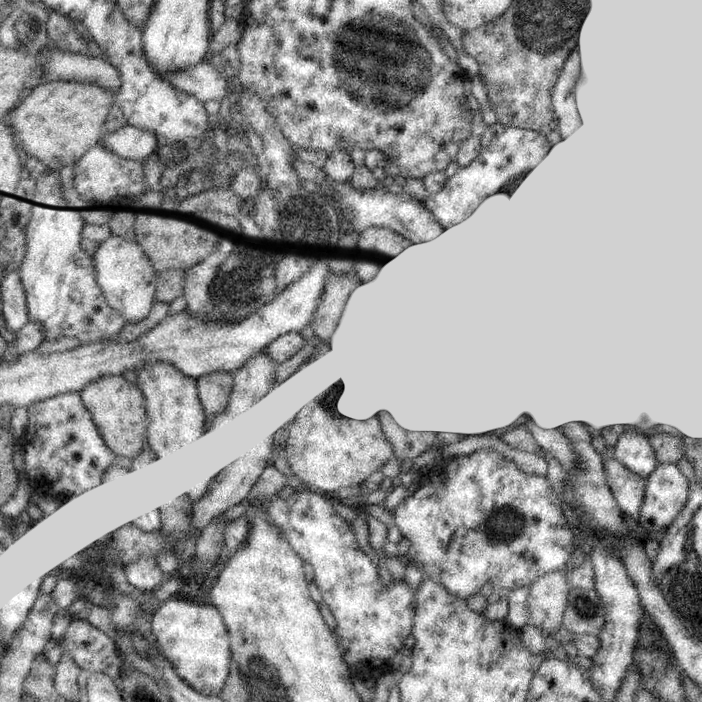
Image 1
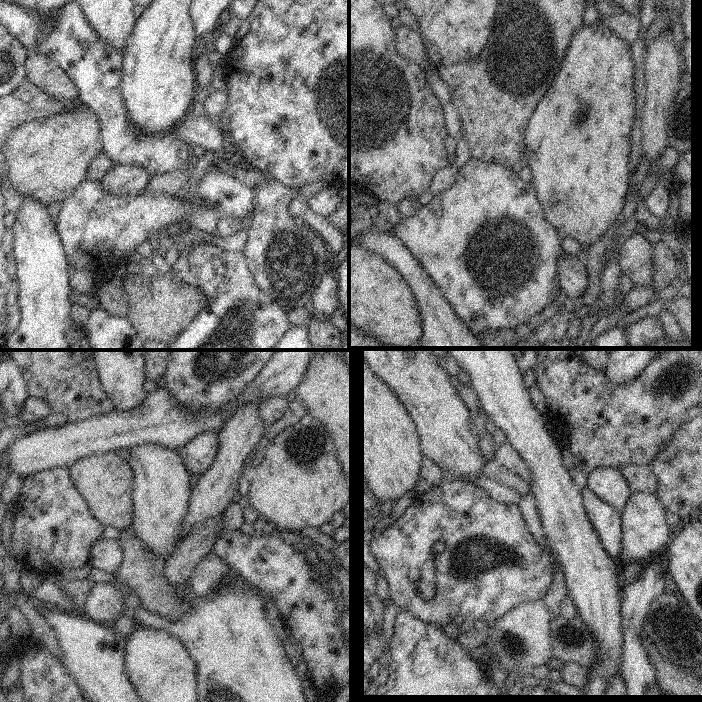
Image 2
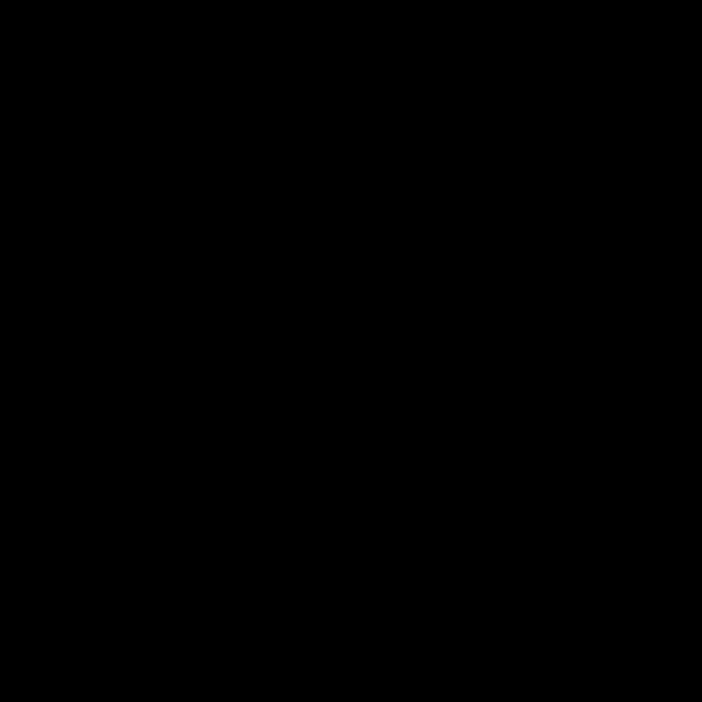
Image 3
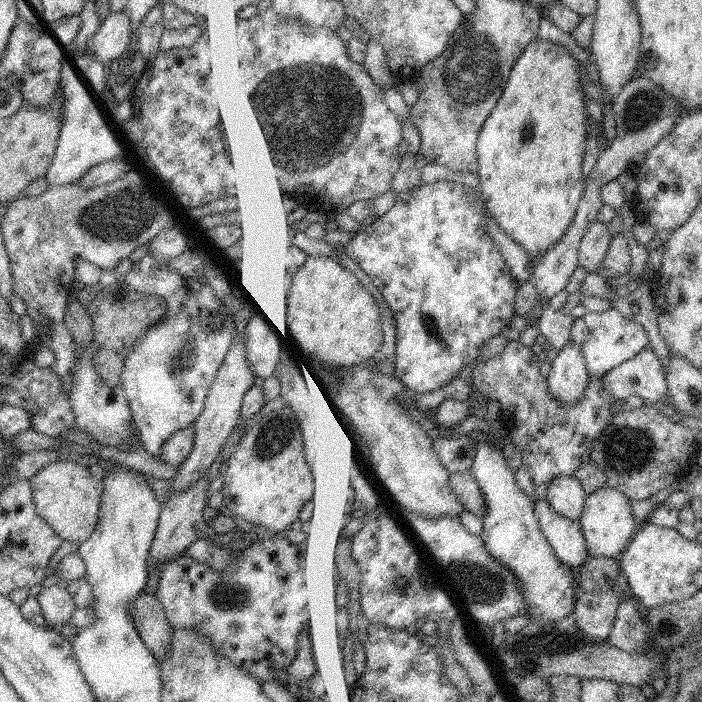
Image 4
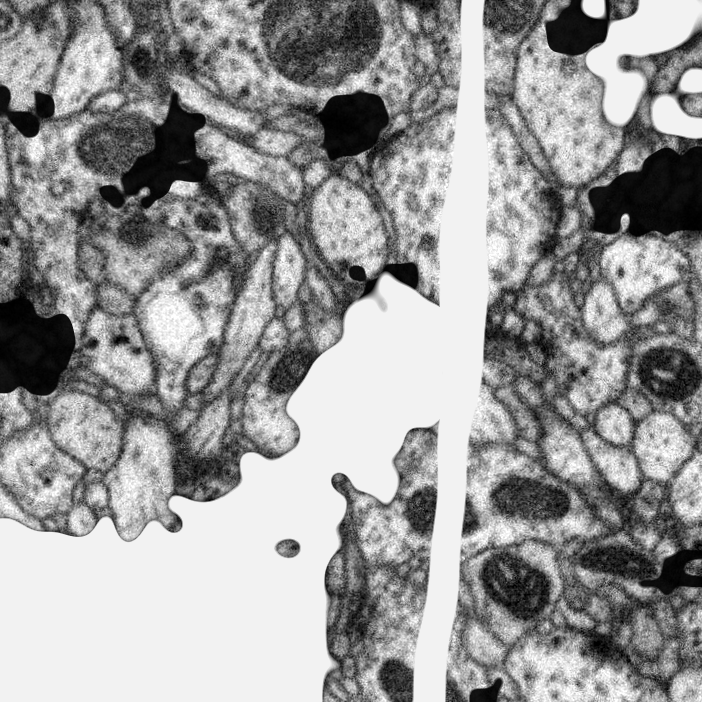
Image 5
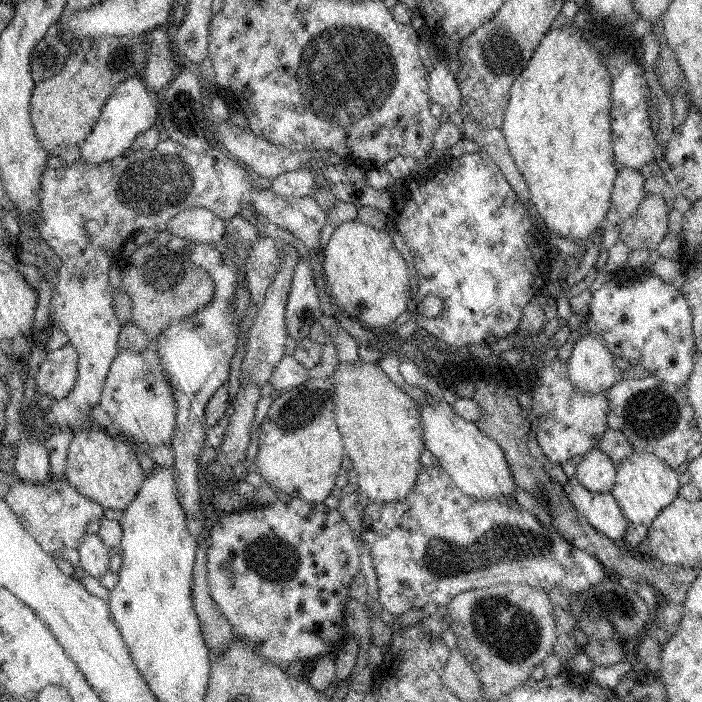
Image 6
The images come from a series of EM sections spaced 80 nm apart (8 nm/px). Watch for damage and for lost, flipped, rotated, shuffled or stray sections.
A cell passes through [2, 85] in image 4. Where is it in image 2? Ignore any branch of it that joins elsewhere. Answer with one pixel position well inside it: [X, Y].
[41, 70]

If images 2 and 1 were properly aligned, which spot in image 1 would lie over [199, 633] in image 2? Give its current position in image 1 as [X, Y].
[233, 595]

